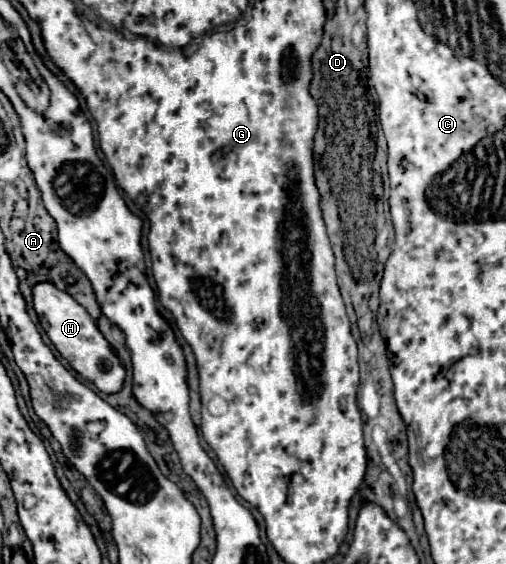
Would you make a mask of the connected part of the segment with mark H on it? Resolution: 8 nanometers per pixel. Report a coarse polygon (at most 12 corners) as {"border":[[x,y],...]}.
{"border":[[52,283],[34,309],[60,355],[102,393],[126,379],[88,311]]}

